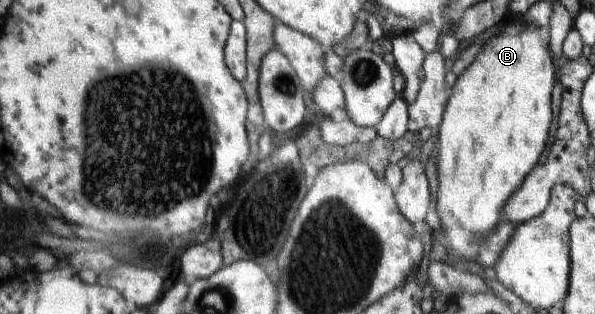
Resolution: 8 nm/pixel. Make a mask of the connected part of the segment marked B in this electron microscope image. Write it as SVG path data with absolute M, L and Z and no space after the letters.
M517 21L508 23L504 26L504 30L500 32L495 37L488 39L485 45L482 47L480 52L474 58L474 61L467 66L462 74L456 79L456 84L451 88L450 96L448 97L448 102L444 107L444 114L442 120L440 121L438 128L438 146L439 148L439 162L438 162L438 194L436 198L436 214L439 216L439 222L442 224L442 231L438 229L442 238L440 242L443 243L444 247L447 249L448 255L454 261L454 264L463 269L460 260L473 260L473 250L475 246L479 243L479 240L490 230L494 230L496 222L500 222L502 218L502 204L514 194L514 190L520 188L524 176L538 164L542 152L544 152L544 147L546 146L546 140L548 140L548 132L550 132L550 124L552 124L552 108L551 96L552 88L554 88L556 70L553 63L553 58L551 53L548 51L549 44L544 42L542 34L540 34L540 29L533 24L527 23L526 21Z

